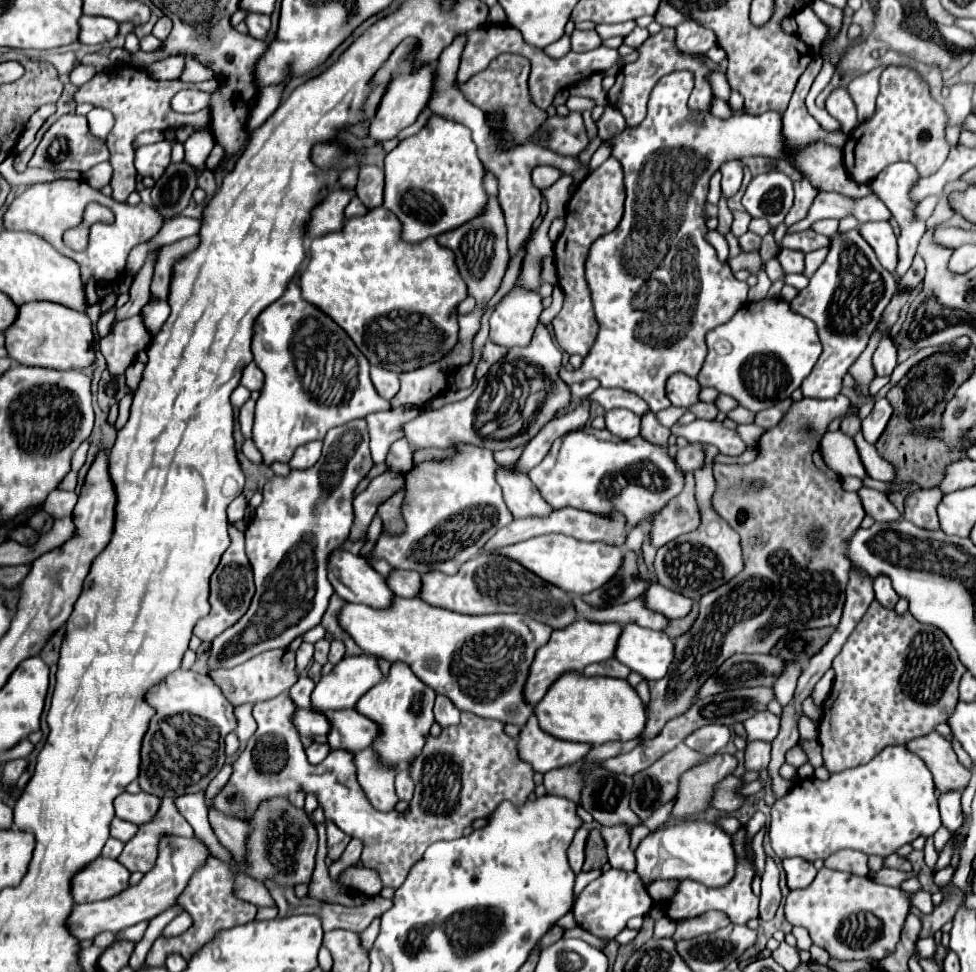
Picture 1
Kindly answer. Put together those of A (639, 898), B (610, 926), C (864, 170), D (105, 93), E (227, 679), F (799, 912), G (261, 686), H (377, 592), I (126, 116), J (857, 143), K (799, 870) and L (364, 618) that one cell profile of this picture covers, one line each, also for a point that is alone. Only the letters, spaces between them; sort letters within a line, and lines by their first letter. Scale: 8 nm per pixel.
A B
C J
D I
E G
F
H
K
L

